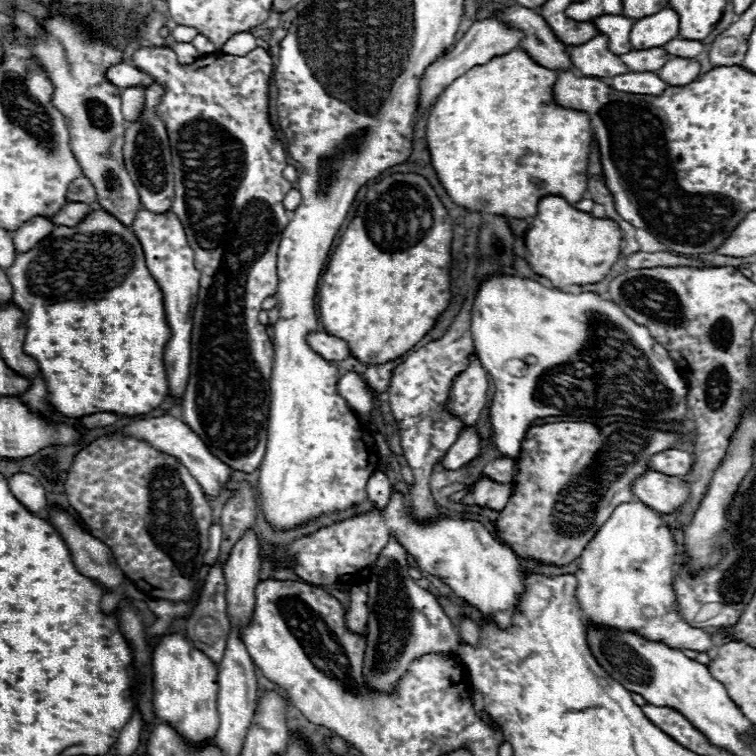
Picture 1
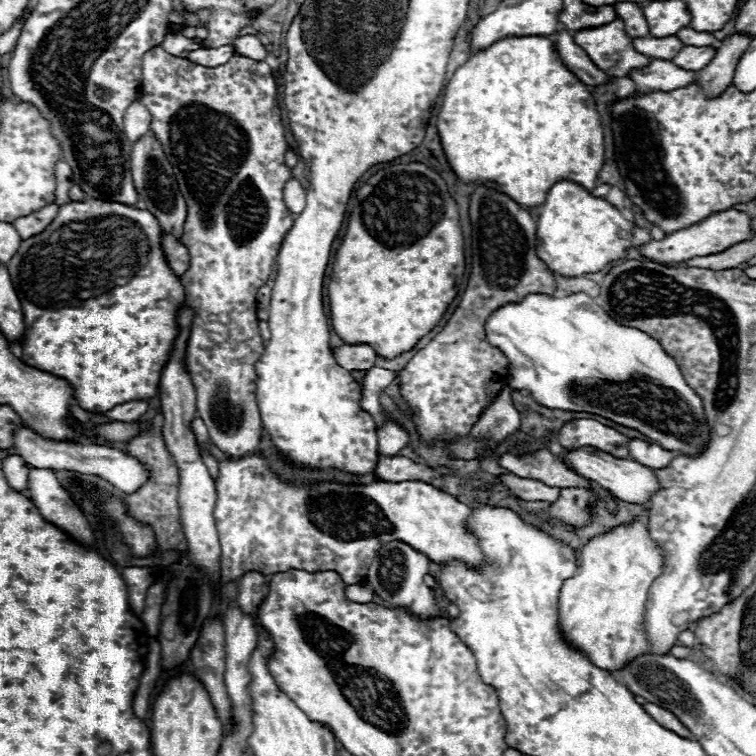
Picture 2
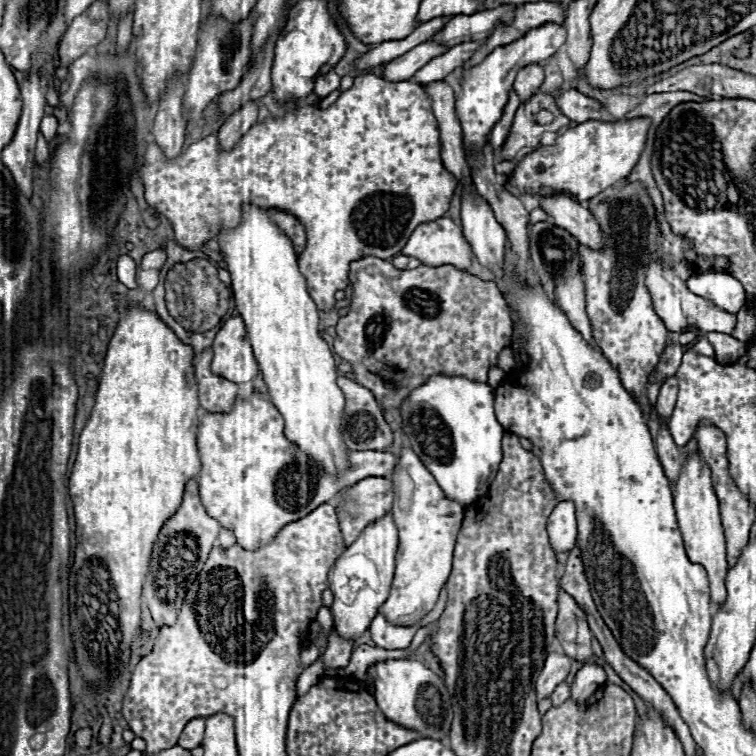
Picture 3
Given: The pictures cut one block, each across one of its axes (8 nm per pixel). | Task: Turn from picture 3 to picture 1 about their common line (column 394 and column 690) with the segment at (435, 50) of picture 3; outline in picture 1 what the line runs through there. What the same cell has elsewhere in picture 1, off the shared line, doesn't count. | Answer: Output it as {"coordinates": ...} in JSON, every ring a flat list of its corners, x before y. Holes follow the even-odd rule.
{"coordinates":[[672,56,658,70,658,74,670,86,686,86,688,82,694,82,698,78,698,74,700,74,700,62,696,58,678,58,678,56]]}

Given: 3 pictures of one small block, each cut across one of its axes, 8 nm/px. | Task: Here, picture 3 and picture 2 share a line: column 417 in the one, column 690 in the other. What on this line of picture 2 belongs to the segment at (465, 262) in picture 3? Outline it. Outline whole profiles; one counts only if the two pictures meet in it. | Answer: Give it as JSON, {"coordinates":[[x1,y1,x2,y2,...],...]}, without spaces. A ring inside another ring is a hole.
{"coordinates":[[726,210,720,214,708,216,702,224,692,226,688,230,680,230,676,234,668,234,664,240,642,246,642,254,654,262,684,262,688,258,694,258,696,254,716,254,716,250,728,250,728,246,734,246,736,242,744,242,752,236,752,220,746,212,740,210]]}

